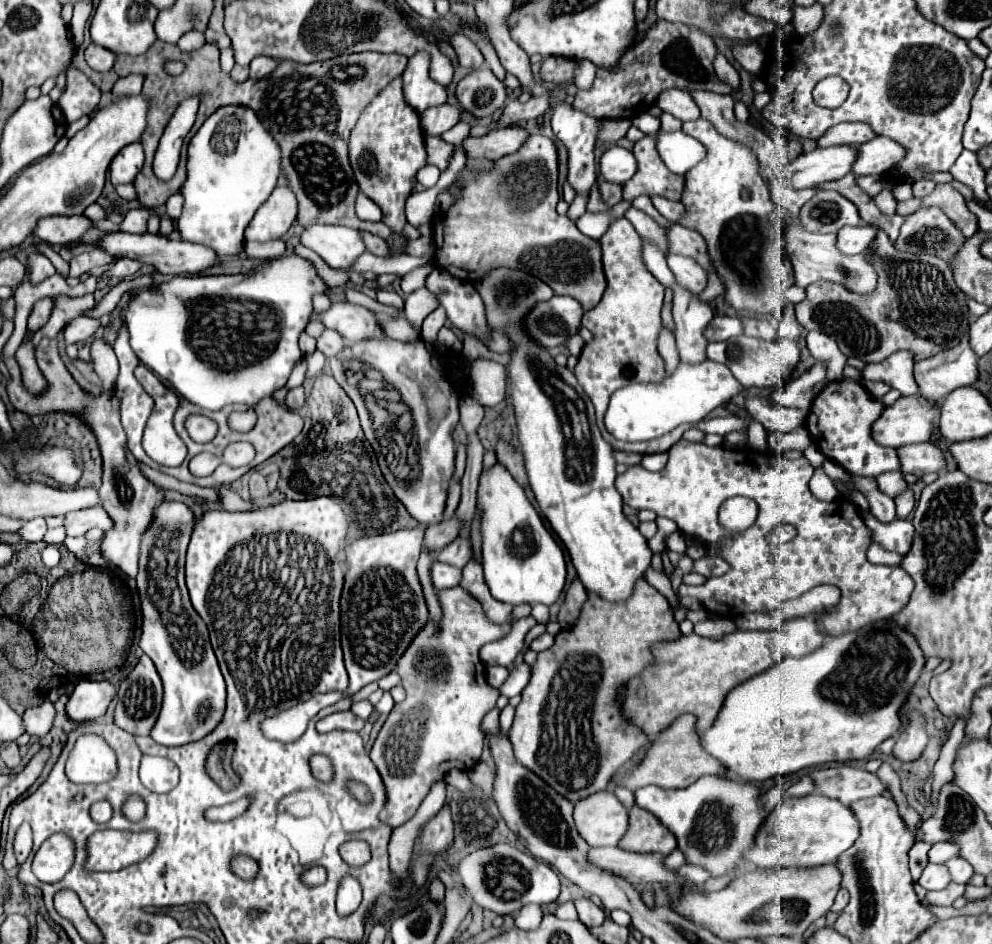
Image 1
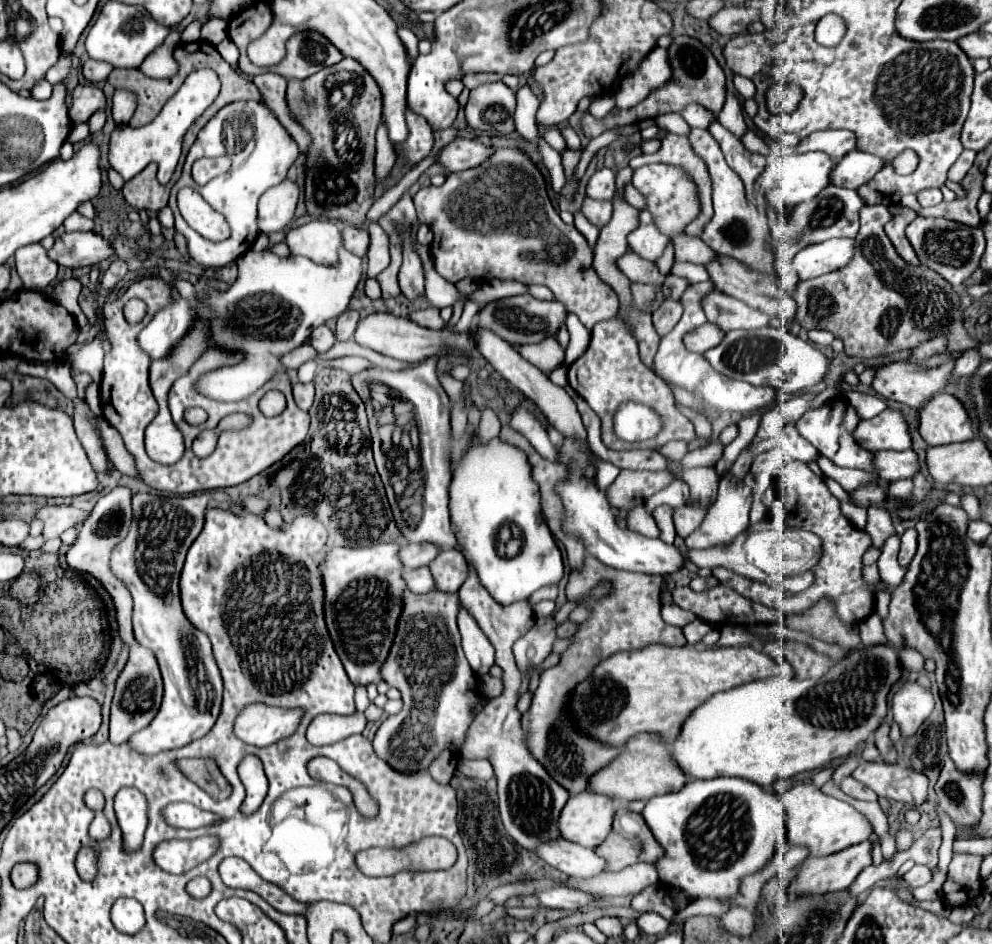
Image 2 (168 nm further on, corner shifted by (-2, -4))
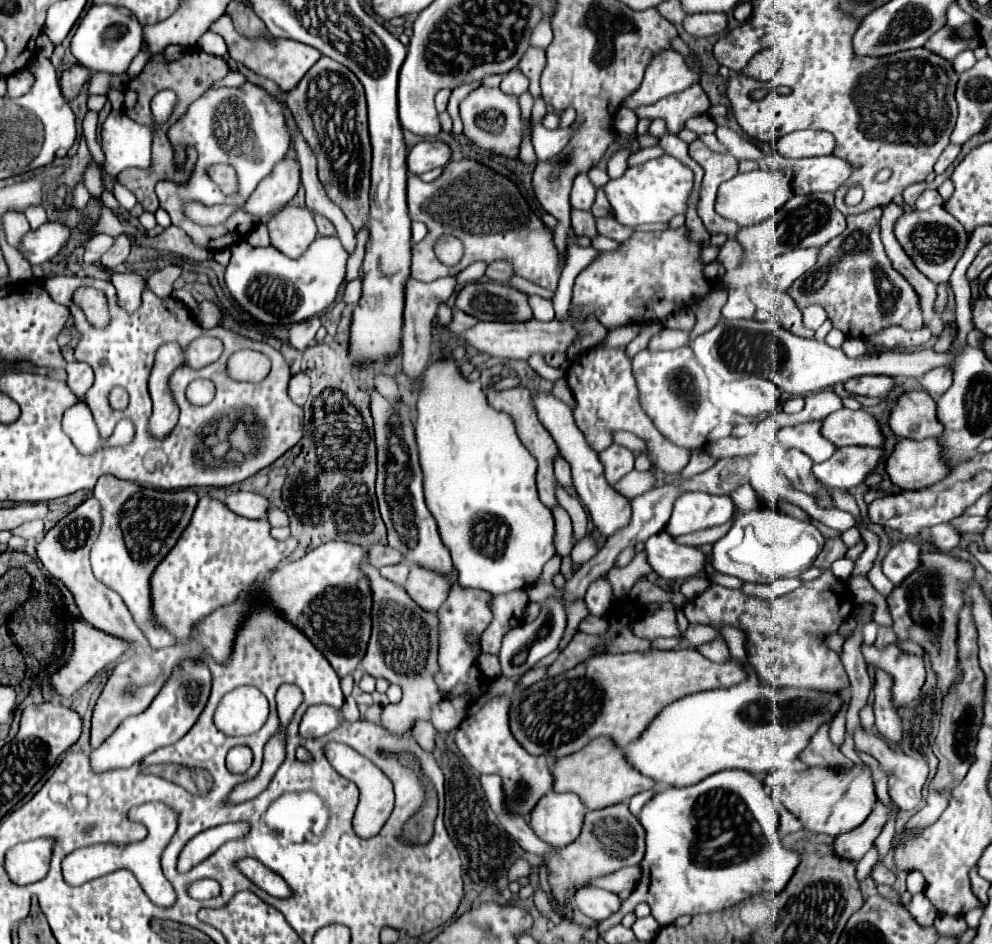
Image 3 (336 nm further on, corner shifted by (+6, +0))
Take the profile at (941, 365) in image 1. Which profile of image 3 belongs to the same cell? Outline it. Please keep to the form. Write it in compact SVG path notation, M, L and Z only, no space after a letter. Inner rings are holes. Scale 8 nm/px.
M862 375L852 377L844 383L844 389L850 395L864 395L864 397L886 397L894 389L894 381L890 377L874 377L874 375Z

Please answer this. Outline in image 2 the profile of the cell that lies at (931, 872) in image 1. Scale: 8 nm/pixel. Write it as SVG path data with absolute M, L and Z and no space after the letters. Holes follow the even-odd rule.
M914 865L914 867L906 873L906 881L908 881L910 887L922 887L922 885L930 883L932 877L934 877L934 873L932 873L928 867L924 867L924 865Z

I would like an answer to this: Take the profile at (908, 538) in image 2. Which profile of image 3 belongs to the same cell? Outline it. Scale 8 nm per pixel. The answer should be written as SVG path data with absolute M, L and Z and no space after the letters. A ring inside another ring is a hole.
M906 539L894 545L882 559L882 573L894 583L894 587L898 587L920 565L920 545L914 539Z

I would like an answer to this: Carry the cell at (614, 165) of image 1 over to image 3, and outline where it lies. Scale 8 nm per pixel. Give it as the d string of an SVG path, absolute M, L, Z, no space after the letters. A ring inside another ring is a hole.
M584 173L578 175L572 185L572 191L570 191L570 207L580 209L580 211L590 211L594 197L596 197L596 189L590 183L588 175L584 175Z

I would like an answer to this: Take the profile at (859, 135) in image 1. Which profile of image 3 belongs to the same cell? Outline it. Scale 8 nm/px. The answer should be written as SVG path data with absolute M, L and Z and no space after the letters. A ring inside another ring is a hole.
M794 131L774 141L774 151L782 157L818 157L830 155L834 137L826 131Z

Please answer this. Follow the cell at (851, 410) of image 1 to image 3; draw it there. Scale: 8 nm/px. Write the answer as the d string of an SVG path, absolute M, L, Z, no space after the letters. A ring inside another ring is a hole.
M810 421L796 427L784 427L778 433L778 439L784 449L798 449L806 453L814 463L826 461L830 453L834 453L836 449L834 445L830 445L830 441L826 441L820 435L820 421Z

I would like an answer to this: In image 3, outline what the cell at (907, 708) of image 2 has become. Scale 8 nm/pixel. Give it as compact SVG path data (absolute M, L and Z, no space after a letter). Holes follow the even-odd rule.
M862 644L861 651L868 665L886 669L894 677L894 705L908 705L920 695L926 677L922 655L902 653L896 645L876 649L874 645Z

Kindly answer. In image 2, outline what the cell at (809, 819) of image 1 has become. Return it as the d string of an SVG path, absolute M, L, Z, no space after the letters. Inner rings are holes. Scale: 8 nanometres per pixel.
M800 783L790 791L786 791L780 799L786 807L788 843L808 849L810 857L826 857L826 855L838 853L846 847L866 841L872 833L872 827L862 813L858 813L854 807L850 807L848 803L836 797L828 797L814 785Z

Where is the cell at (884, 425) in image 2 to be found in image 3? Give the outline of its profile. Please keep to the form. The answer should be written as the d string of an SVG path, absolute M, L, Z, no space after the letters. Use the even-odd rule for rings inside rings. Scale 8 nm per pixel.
M840 409L830 413L826 419L822 419L822 437L834 443L836 447L846 445L880 447L884 441L876 419L862 409L858 411Z

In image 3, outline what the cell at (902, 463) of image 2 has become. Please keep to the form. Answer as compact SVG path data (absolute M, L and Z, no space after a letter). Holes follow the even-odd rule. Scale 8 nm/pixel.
M840 447L830 459L812 465L812 469L826 485L850 489L860 485L866 475L876 469L882 453L878 447Z

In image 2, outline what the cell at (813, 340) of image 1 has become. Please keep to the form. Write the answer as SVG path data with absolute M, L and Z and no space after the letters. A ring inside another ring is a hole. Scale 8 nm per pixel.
M814 329L814 331L808 331L808 339L810 339L812 343L816 343L816 345L824 345L824 347L828 347L828 345L834 341L832 333L818 331L818 329Z

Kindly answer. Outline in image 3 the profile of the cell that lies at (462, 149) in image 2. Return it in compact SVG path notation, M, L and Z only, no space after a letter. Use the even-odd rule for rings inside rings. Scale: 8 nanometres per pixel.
M422 141L416 143L410 151L408 151L408 171L412 175L422 175L434 167L442 167L448 163L450 159L450 147L442 141Z

